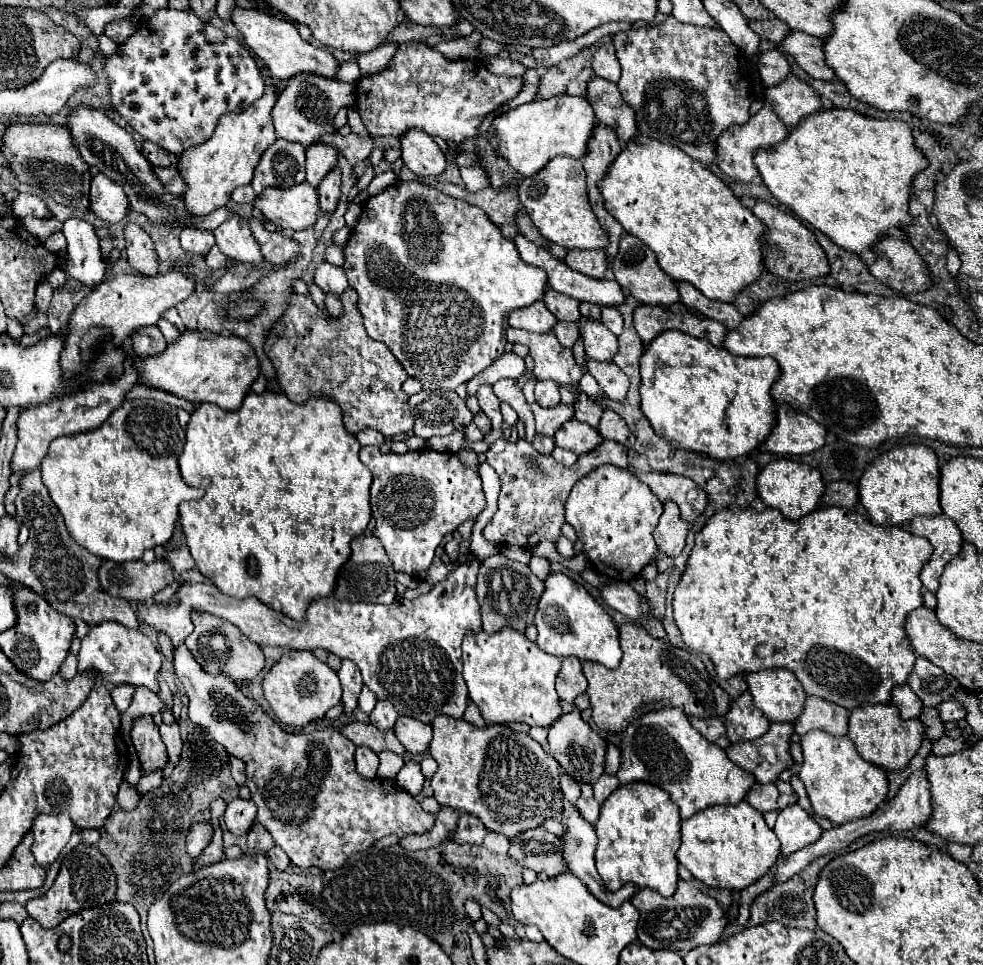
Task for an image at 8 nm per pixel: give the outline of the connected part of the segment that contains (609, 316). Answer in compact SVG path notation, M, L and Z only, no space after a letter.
M602 308L602 324L616 336L622 334L622 316L616 308Z

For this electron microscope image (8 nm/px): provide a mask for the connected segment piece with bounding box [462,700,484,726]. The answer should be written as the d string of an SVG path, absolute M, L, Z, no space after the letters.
M468 700L468 708L466 708L462 718L468 720L470 724L474 724L474 726L484 726L484 718L480 716L480 710L478 710L478 706L472 700Z

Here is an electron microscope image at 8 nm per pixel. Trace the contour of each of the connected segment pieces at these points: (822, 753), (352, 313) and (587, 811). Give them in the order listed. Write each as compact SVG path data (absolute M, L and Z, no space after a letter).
M810 730L810 734L802 736L800 744L804 762L798 776L816 814L840 826L850 820L870 816L878 808L878 804L884 802L888 792L886 772L882 772L876 764L862 760L848 736L832 736L822 730Z
M350 286L342 292L340 302L344 312L340 318L334 318L326 310L318 308L310 298L310 294L290 294L282 320L278 320L278 324L274 324L274 328L270 328L266 336L266 356L276 368L276 378L280 388L288 394L290 400L298 404L306 402L308 396L312 394L324 394L332 398L334 402L340 404L344 414L344 426L350 434L358 434L366 428L374 428L382 432L386 438L410 432L414 424L414 414L410 412L408 394L402 392L402 384L410 376L406 376L406 370L398 366L396 356L384 344L368 338L362 326L362 316L356 308L358 294Z
M582 784L582 794L580 794L578 802L576 802L576 808L580 810L580 814L582 814L586 820L596 822L598 812L600 812L600 804L596 802L594 792L592 792L592 786L590 786L590 784L586 784L586 786Z

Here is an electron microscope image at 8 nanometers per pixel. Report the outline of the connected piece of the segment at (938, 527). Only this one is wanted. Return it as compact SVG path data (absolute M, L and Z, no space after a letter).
M944 514L938 516L916 516L910 522L910 530L918 536L926 536L934 548L930 562L922 568L920 580L926 590L936 592L938 580L946 568L946 564L958 554L962 544L962 534L958 526Z

